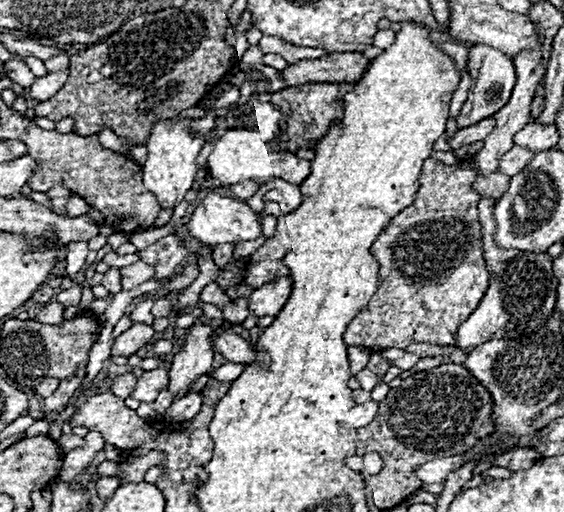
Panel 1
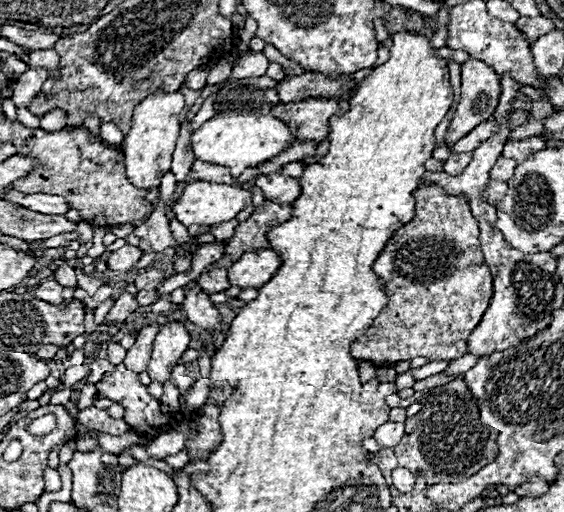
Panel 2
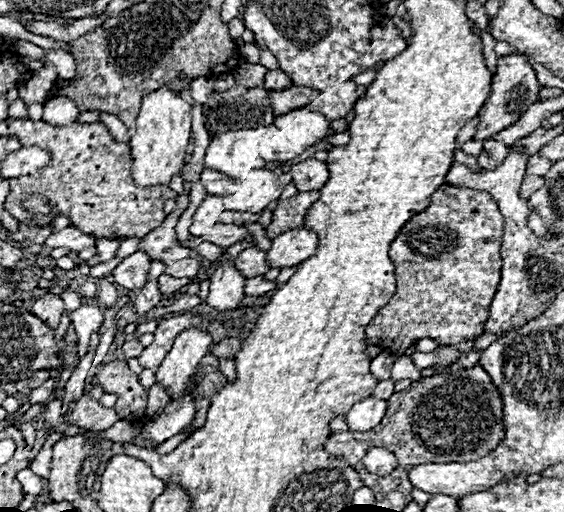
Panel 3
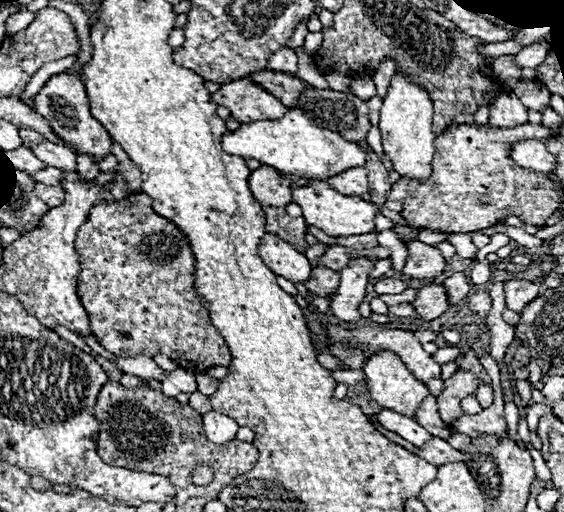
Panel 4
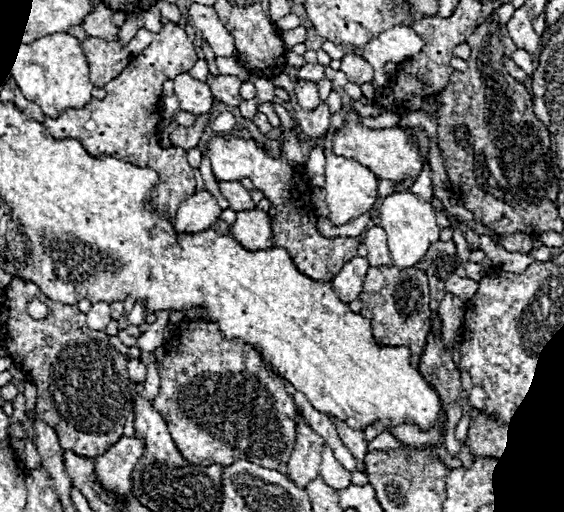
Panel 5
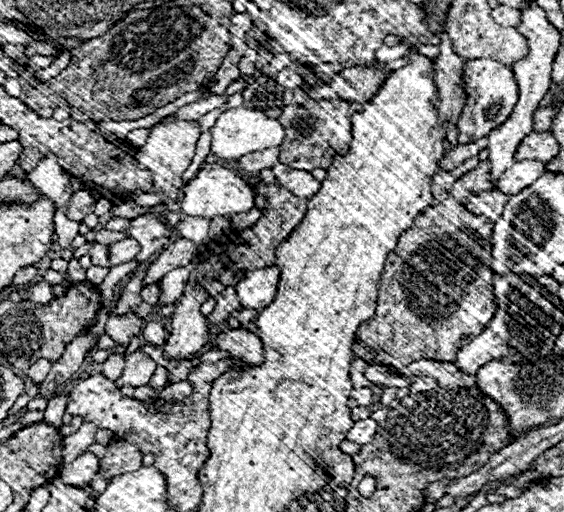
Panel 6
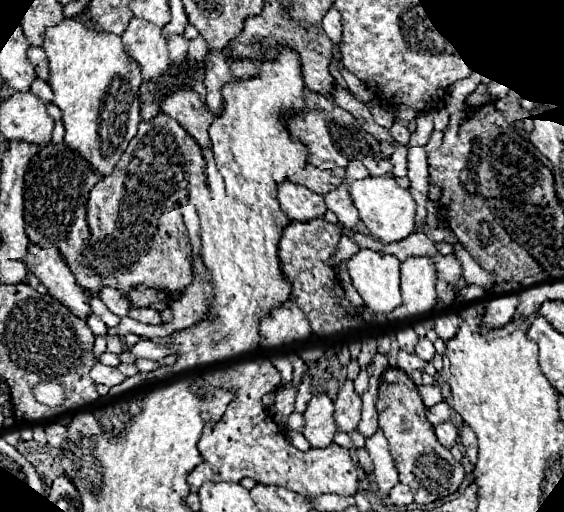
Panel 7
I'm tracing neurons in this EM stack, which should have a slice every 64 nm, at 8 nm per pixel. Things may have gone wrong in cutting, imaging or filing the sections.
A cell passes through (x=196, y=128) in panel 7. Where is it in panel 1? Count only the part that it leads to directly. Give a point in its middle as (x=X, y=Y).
(x=493, y=185)

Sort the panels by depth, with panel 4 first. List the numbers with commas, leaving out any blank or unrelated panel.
4, 3, 2, 1, 6, 5, 7

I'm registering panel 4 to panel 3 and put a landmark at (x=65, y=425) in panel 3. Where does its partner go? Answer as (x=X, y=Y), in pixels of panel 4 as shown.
(x=517, y=441)

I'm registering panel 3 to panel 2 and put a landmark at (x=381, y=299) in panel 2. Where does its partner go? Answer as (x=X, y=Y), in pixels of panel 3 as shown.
(x=397, y=279)

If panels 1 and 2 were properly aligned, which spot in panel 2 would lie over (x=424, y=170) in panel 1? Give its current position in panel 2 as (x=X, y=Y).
(x=417, y=187)

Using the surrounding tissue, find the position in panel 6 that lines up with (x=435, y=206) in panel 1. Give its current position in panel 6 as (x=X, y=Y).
(x=438, y=226)

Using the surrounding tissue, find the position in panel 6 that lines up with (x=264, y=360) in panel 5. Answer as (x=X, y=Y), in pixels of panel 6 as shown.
(x=387, y=261)

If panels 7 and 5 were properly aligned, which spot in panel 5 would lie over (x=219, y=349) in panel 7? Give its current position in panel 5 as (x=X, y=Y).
(x=191, y=262)

